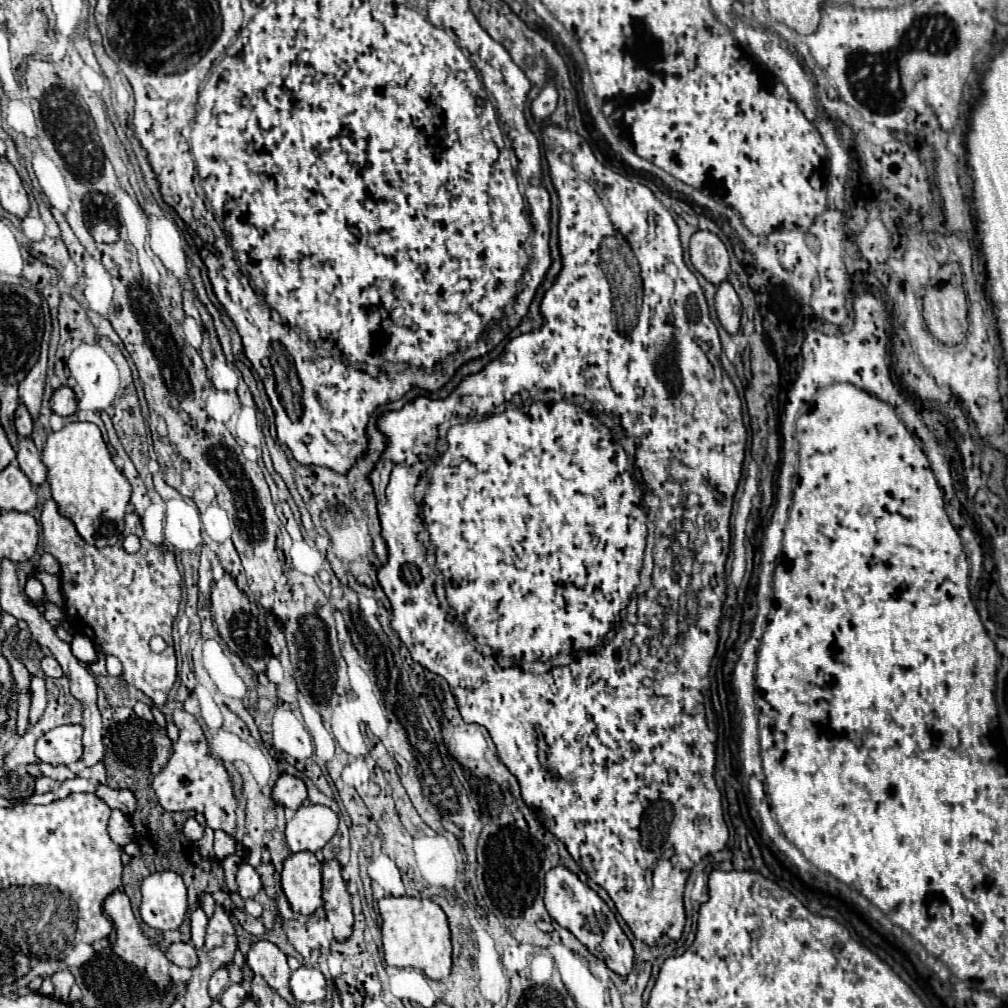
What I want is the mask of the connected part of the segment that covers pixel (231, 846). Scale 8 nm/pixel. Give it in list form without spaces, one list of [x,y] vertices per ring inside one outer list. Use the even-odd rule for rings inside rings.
[[[216,830],[214,852],[216,852],[216,858],[218,860],[224,860],[228,854],[234,854],[236,852],[236,840],[230,834],[226,834],[222,830]]]

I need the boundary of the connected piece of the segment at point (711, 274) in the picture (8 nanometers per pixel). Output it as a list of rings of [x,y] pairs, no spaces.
[[[708,230],[694,232],[690,238],[690,260],[708,282],[720,284],[722,280],[726,280],[730,258],[726,246],[716,234]]]

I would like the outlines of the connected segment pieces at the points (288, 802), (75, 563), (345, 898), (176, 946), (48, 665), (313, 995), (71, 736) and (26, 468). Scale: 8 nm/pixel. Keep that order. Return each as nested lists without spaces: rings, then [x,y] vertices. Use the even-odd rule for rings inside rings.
[[[280,774],[280,778],[274,784],[272,796],[274,796],[276,804],[290,808],[290,810],[296,810],[308,798],[304,780],[298,778],[298,776],[292,776],[292,774]]]
[[[48,500],[43,506],[42,518],[43,549],[52,554],[62,568],[62,591],[65,597],[65,614],[74,626],[80,626],[82,634],[88,634],[102,650],[104,656],[116,656],[122,662],[122,678],[134,688],[142,690],[152,698],[156,706],[162,706],[168,698],[176,682],[176,654],[172,642],[172,622],[180,605],[180,572],[176,566],[176,556],[166,546],[156,546],[144,538],[140,516],[130,512],[126,514],[126,528],[122,536],[136,534],[140,538],[140,550],[136,554],[128,554],[122,548],[122,538],[114,546],[106,546],[102,550],[84,542],[76,532],[74,524],[58,512],[58,504]],[[152,636],[162,636],[166,640],[166,650],[156,654],[150,650],[148,642]]]
[[[328,860],[324,862],[322,868],[322,898],[324,898],[324,910],[326,918],[332,924],[334,938],[336,940],[346,940],[350,936],[350,928],[354,924],[352,916],[352,902],[350,894],[346,888],[346,882],[342,880],[340,874],[340,862],[338,860]]]
[[[186,942],[170,944],[170,948],[166,950],[166,958],[170,962],[174,962],[176,966],[184,966],[184,968],[194,968],[198,964],[196,948],[192,944],[186,944]]]
[[[46,656],[46,658],[42,660],[42,670],[44,670],[44,674],[50,676],[50,678],[62,678],[62,676],[64,676],[60,664],[58,664],[52,656]]]
[[[300,966],[296,972],[292,972],[290,988],[298,1002],[324,1002],[326,998],[324,974],[308,966]]]
[[[64,724],[52,728],[36,742],[36,756],[52,766],[70,764],[82,758],[82,726]]]
[[[20,436],[20,448],[18,448],[18,464],[22,468],[22,472],[28,476],[28,480],[34,486],[40,486],[48,480],[48,470],[42,464],[40,452],[36,450],[32,438],[22,438]]]

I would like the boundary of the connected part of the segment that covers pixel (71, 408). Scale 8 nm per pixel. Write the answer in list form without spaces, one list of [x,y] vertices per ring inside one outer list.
[[[60,386],[60,388],[52,394],[52,398],[50,398],[50,406],[52,406],[52,410],[54,410],[56,414],[60,414],[60,416],[70,416],[70,414],[74,414],[74,412],[76,412],[76,396],[74,396],[72,388]]]

